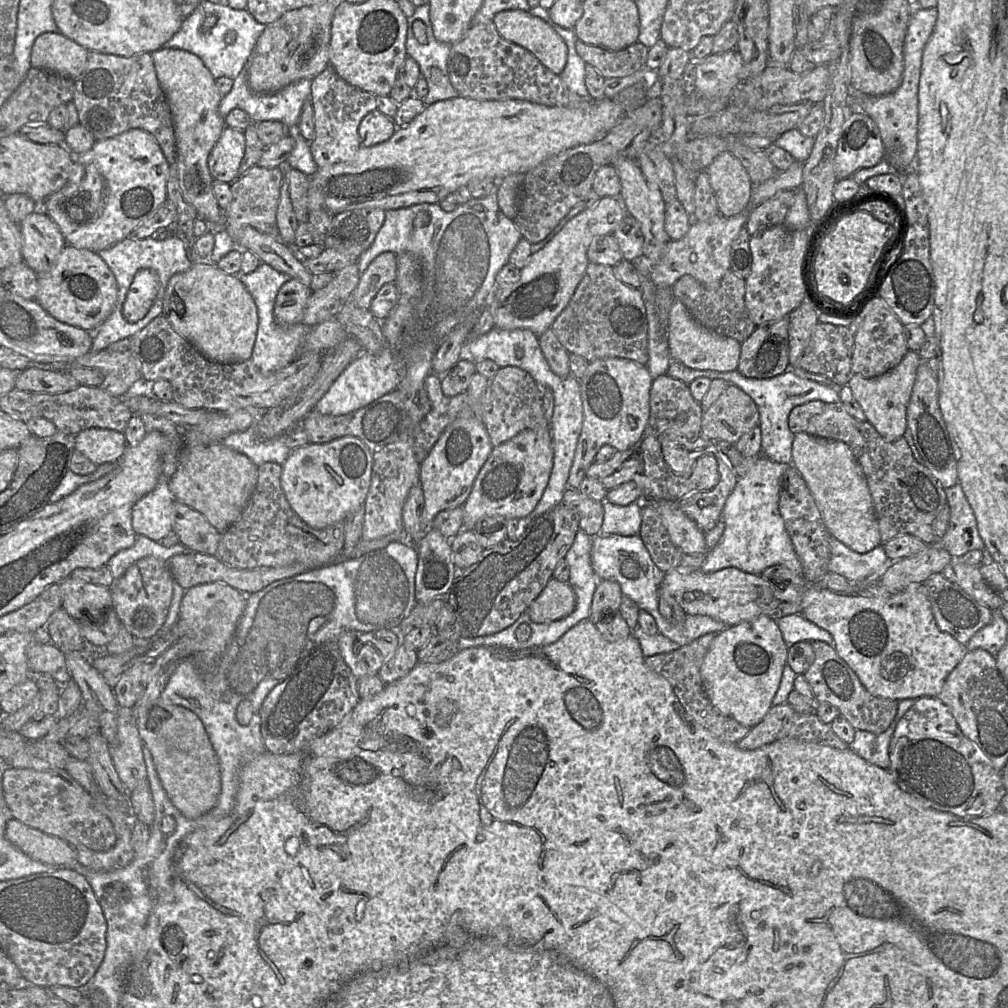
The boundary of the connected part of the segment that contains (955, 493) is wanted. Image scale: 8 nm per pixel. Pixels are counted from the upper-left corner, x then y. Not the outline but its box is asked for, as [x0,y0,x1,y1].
[938,483,985,558]

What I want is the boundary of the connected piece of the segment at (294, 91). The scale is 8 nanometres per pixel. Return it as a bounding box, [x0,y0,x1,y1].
[218,68,312,128]

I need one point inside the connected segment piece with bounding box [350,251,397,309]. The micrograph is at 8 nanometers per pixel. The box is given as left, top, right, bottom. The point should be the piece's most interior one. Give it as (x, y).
(383, 269)

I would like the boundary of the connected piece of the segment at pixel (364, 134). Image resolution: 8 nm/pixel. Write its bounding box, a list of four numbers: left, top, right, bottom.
[358,109,396,147]

